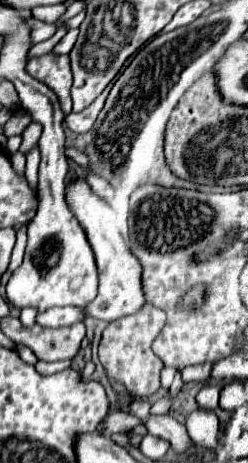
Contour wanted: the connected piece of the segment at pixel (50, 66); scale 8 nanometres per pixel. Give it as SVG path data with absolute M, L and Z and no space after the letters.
M54 52L36 56L28 60L26 66L28 74L42 84L46 84L50 90L56 92L60 98L64 114L72 110L72 98L70 98L70 86L72 86L72 70L70 70L70 58L68 56L58 56Z

